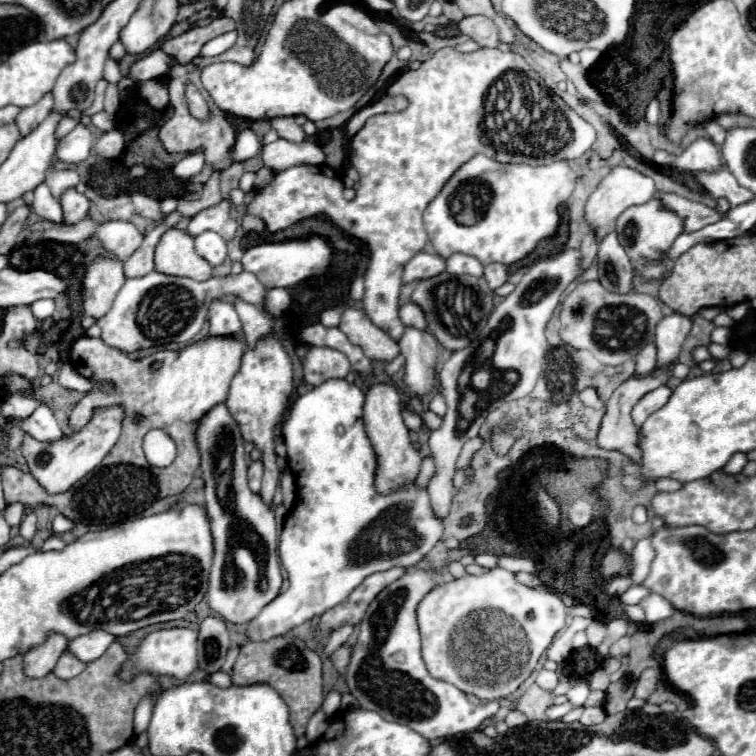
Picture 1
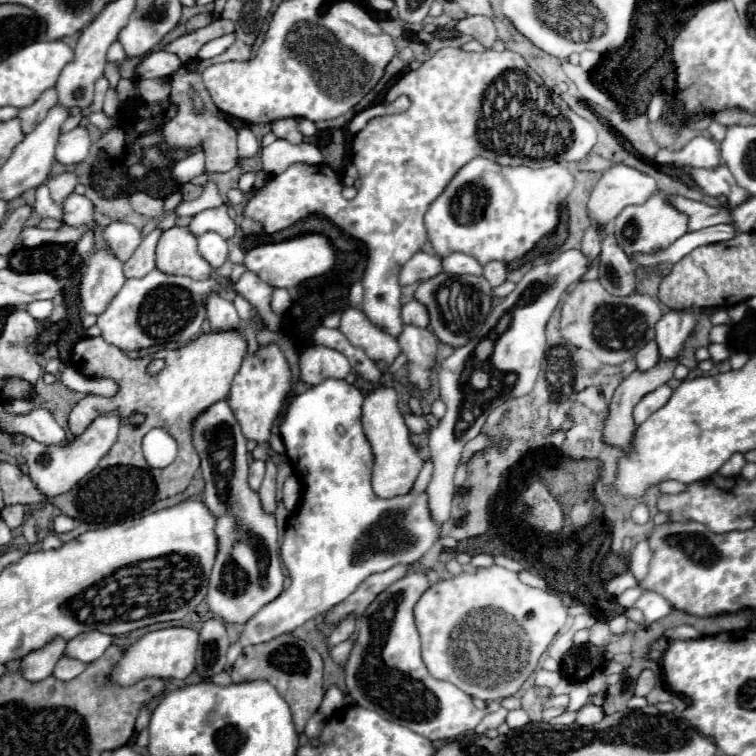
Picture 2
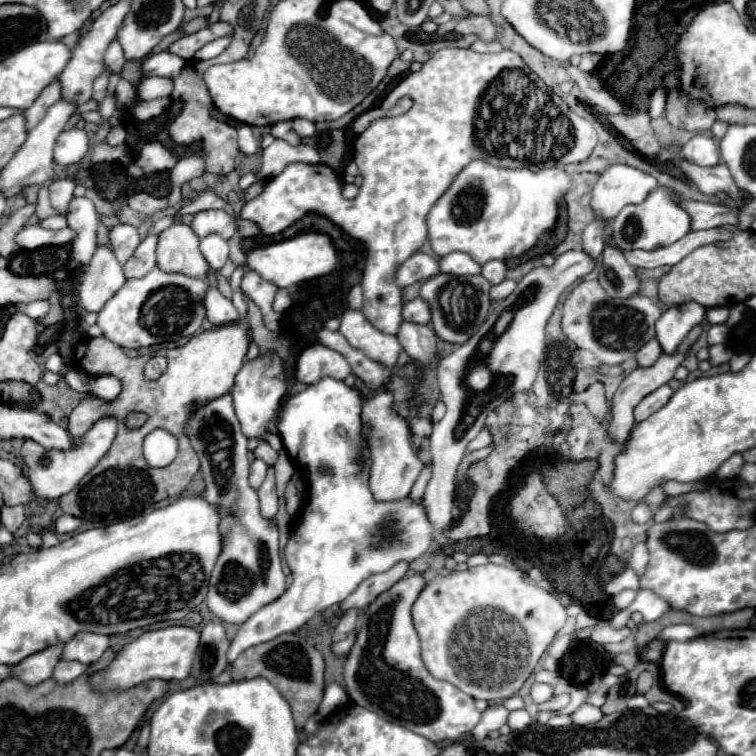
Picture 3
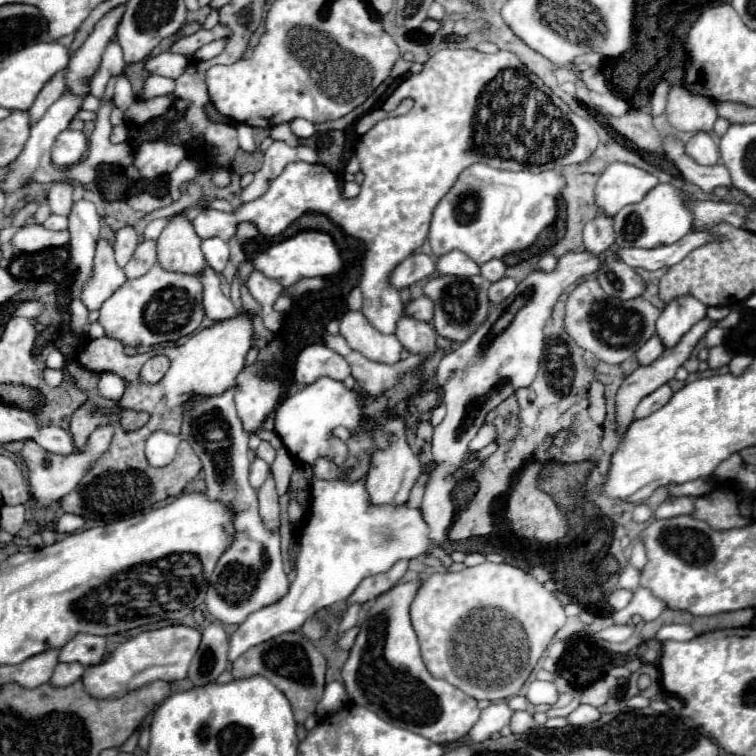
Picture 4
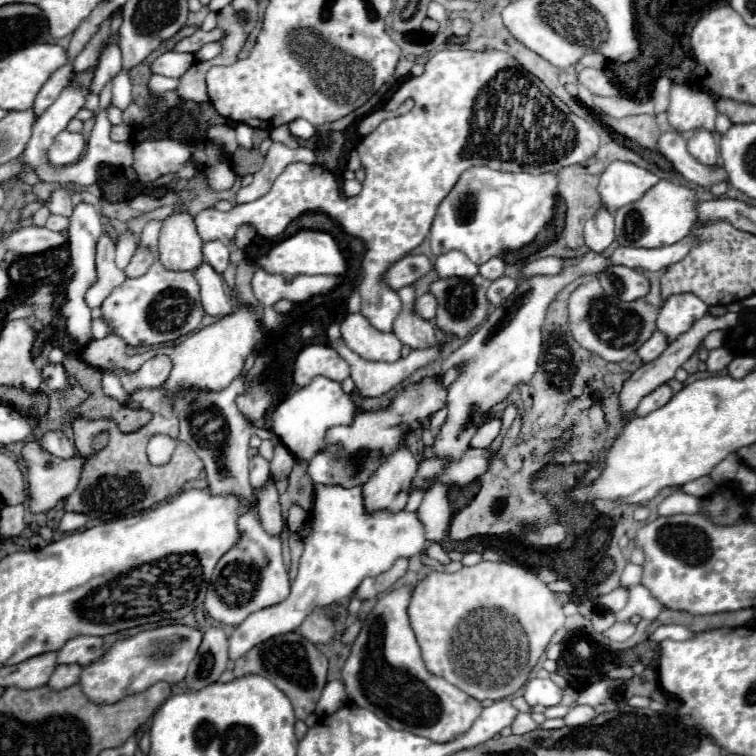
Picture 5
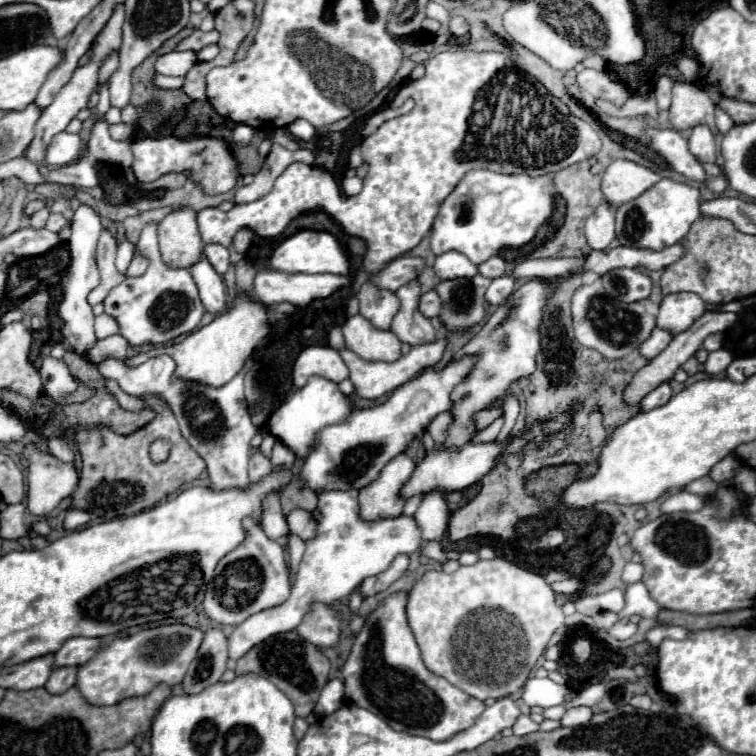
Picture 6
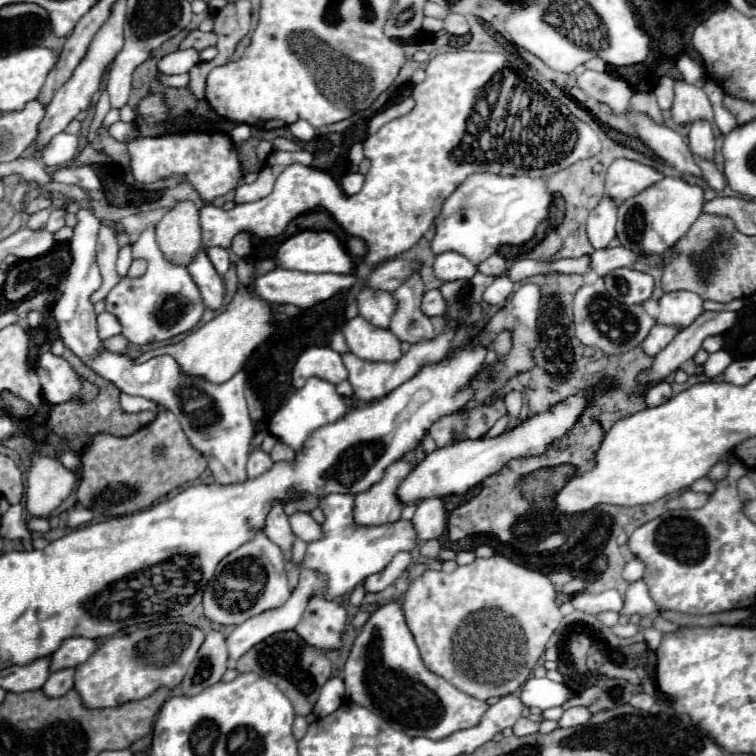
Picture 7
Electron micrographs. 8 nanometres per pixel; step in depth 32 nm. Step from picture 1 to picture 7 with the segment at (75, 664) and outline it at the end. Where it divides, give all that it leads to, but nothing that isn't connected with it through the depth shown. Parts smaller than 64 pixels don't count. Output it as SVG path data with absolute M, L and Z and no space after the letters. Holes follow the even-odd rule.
M64 668L52 672L42 690L48 692L48 696L64 696L64 692L68 692L72 686L74 686L74 668Z

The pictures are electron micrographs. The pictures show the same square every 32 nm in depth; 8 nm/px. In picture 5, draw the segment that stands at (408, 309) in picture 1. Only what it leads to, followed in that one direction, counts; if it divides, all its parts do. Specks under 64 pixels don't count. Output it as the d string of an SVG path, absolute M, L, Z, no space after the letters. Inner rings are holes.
M424 294L424 296L416 298L412 310L416 316L420 316L424 320L432 320L436 316L436 298L432 294Z

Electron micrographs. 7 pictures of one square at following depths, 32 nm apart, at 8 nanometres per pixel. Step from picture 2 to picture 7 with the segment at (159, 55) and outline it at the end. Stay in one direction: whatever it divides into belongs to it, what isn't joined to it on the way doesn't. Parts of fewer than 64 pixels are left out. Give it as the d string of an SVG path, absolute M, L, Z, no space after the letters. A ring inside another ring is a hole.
M194 48L176 50L176 52L166 54L164 58L158 60L158 72L160 74L186 74L198 62L200 62L200 56Z

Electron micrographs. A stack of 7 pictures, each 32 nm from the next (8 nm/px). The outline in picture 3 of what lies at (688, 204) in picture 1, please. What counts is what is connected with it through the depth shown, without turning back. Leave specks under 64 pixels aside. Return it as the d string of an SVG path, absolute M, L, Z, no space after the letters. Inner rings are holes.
M678 198L678 204L690 214L692 230L704 230L714 226L736 226L738 210L726 204L708 204L708 202L694 202Z

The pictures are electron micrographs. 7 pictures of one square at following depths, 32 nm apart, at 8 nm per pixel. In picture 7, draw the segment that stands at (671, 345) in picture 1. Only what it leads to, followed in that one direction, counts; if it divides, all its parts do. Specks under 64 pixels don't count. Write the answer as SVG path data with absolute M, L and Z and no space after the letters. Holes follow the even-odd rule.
M668 292L660 298L658 324L686 328L702 312L704 312L702 298L698 294L694 294L694 292Z

